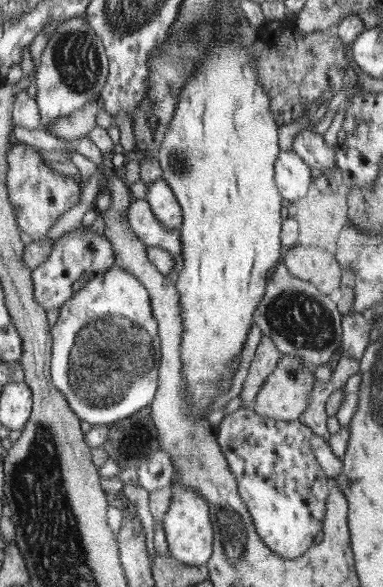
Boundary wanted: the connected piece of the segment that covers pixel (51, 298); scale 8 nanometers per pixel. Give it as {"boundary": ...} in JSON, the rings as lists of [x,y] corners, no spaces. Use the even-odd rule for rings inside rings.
{"boundary":[[[78,227],[67,232],[53,245],[53,250],[49,258],[43,264],[37,266],[32,271],[32,279],[36,287],[36,299],[45,312],[51,312],[51,309],[60,309],[73,296],[71,286],[81,274],[85,272],[105,272],[108,268],[115,266],[115,252],[113,244],[104,235],[98,235],[87,227]]]}

